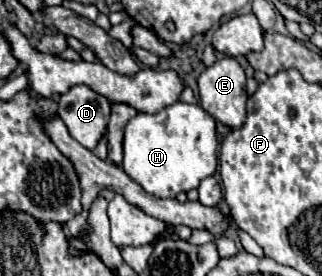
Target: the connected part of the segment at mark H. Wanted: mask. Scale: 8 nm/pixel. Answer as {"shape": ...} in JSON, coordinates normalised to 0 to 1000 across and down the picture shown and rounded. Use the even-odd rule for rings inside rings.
{"shape":[[[543,370],[481,413],[432,406],[388,457],[382,616],[401,645],[488,717],[543,717],[556,696],[612,681],[630,645],[674,616],[668,428],[618,377]]]}

